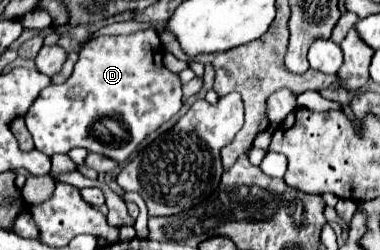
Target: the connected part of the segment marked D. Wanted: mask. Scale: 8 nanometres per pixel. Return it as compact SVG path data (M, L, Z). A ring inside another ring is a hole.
M153 29L133 35L95 37L85 43L79 51L79 61L75 63L71 77L61 85L51 83L45 87L25 117L25 125L35 141L35 149L51 157L55 153L69 153L73 147L85 147L87 151L107 155L119 163L127 161L149 133L159 129L181 109L181 79L179 75L173 75L169 69L165 69L161 59L163 45ZM107 121L115 121L121 127L121 133L117 135L107 129Z

